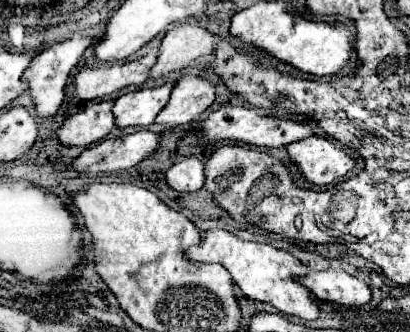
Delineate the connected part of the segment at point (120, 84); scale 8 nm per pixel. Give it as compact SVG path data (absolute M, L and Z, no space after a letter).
M143 55L135 61L115 63L107 67L83 67L75 77L77 97L81 101L107 97L119 89L141 85L147 81L149 71L155 63L155 55Z

